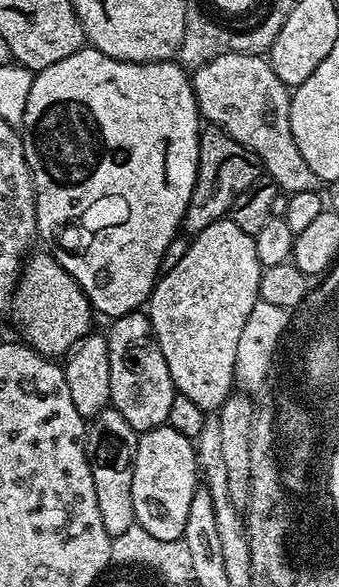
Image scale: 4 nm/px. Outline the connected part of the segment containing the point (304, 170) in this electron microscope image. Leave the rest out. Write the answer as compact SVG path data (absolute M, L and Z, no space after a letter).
M228 50L195 67L191 79L201 119L219 126L238 144L248 147L256 155L263 173L275 180L285 195L321 189L320 178L314 176L310 164L298 152L294 132L290 132L289 87L278 80L267 57Z

